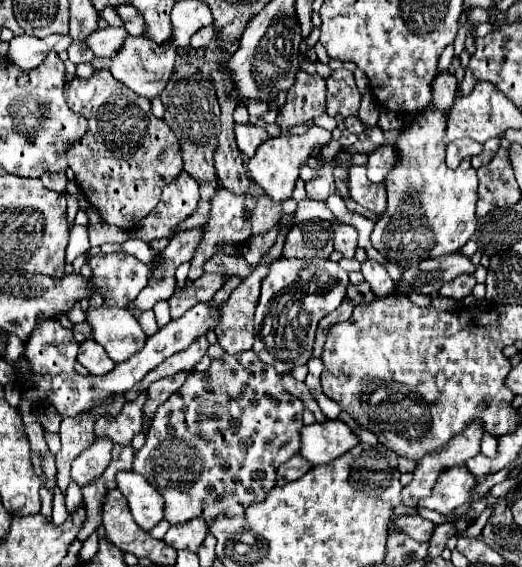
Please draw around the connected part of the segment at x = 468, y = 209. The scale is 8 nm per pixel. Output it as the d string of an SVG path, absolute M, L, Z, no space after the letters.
M438 71L432 85L432 107L412 117L408 123L404 123L394 143L394 147L398 149L398 161L384 181L388 191L388 207L386 213L374 225L372 247L380 255L384 255L386 261L398 263L402 267L410 267L412 263L418 263L422 259L456 253L476 231L476 187L478 187L476 169L470 165L470 157L462 161L458 169L450 169L444 163L446 111L452 107L454 97L456 97L456 77L450 71Z

